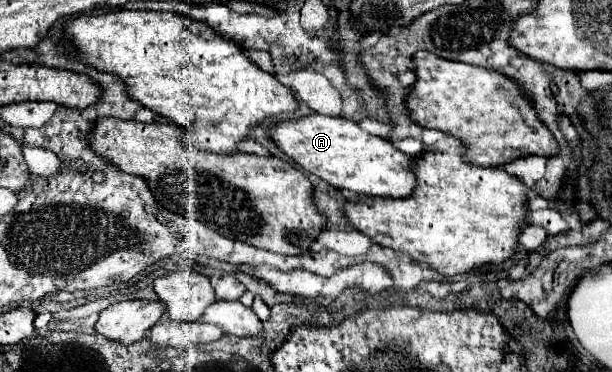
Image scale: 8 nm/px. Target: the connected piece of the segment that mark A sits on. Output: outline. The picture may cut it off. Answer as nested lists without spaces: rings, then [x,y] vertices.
[[[309,115],[285,123],[277,123],[271,131],[273,141],[281,151],[285,151],[289,157],[293,157],[305,171],[321,177],[329,185],[337,189],[355,191],[359,195],[367,197],[393,197],[393,199],[405,199],[415,191],[415,173],[411,169],[413,157],[405,155],[403,151],[395,149],[389,139],[371,135],[363,131],[355,121],[345,117],[327,117],[327,115]]]

